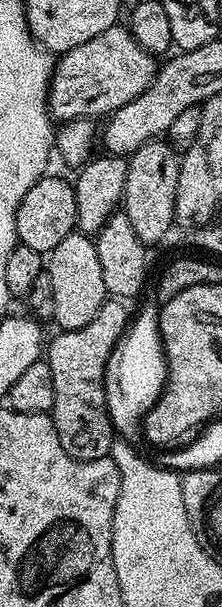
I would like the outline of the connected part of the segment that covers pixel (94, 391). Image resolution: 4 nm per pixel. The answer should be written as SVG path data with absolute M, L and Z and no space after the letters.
M109 299L98 307L98 315L86 327L65 329L47 342L46 360L54 378L54 407L52 422L58 431L62 451L79 461L93 461L112 452L114 430L104 380L108 360L130 324L130 312L123 300Z

